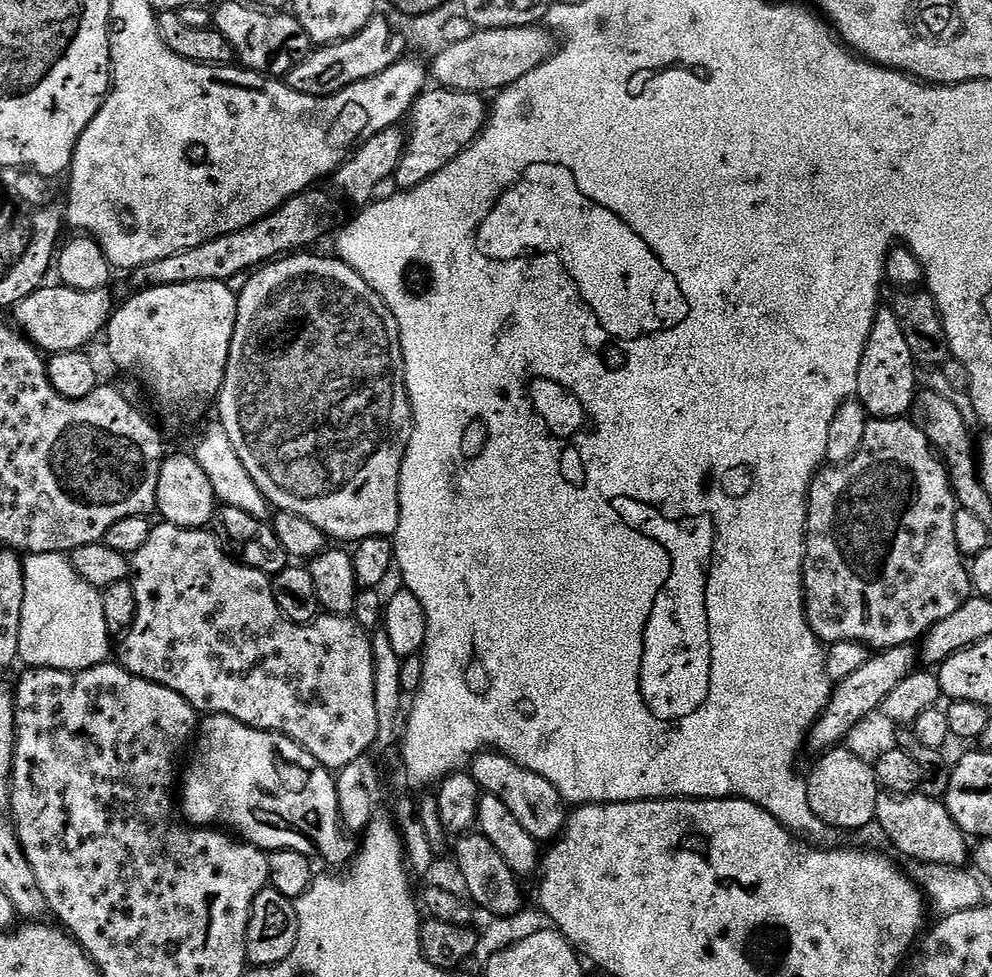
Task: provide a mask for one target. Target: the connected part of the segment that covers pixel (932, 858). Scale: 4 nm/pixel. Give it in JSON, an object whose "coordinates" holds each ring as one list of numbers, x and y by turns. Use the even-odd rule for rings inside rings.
{"coordinates":[[880,794,877,798,875,823,880,824,884,836,904,856,920,860,921,865,941,864,947,868,963,869,970,860,970,840,950,818,943,799,921,794,895,796],[965,863,965,864,964,864]]}

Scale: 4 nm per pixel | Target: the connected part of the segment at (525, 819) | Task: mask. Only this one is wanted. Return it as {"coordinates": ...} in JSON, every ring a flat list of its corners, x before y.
{"coordinates":[[485,750,477,752,472,758,470,765,470,775,478,782,478,786,487,795,500,796,502,802,506,802,506,807,514,818,518,818,528,832,537,842,552,842,564,831,566,823,566,801,560,797,558,790,546,782,534,770,526,770,526,766,518,766,510,757,502,755,495,750]]}

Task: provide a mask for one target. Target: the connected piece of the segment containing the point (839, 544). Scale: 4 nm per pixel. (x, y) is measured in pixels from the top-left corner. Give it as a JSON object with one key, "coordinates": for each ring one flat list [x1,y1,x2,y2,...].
{"coordinates":[[897,418,894,420,869,419,864,441,862,442,862,446,854,454,854,458,848,460,845,464,821,467,820,471,817,472,814,479,812,479,811,486,808,488,808,530,804,538,804,617,807,618,808,625,811,626,812,632,816,635,817,640,823,642,825,645,837,644,843,640,846,642,858,642,859,644,867,646,869,650,903,648,911,645,913,642,919,641,934,625,942,622,942,618,950,618,950,614,954,614,954,610,961,608,973,595,973,590,969,565,966,563,965,557,960,555,958,542,954,542,954,518,956,517,957,511,956,495,952,492,952,483,948,477,948,470,944,467,939,455,934,451,931,442,926,438,926,434,922,434,922,430,915,428,914,425,912,425,911,419,908,418]]}

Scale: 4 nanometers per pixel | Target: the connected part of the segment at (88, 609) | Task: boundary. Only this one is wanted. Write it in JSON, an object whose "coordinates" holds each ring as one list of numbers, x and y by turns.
{"coordinates":[[59,552,29,555,24,560,19,659,25,660,29,669,53,668,81,672,109,659,108,639,110,633,106,626,106,614,102,614,101,589,83,580,67,555]]}

